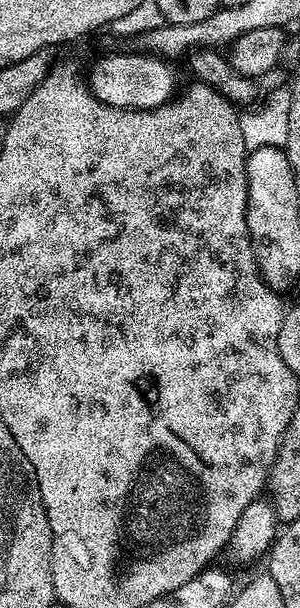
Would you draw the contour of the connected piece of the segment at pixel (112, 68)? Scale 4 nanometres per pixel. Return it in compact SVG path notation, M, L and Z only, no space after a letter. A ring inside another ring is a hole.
M151 53L108 54L92 66L88 82L92 95L104 104L123 110L153 110L173 101L176 90L176 74L165 59Z

